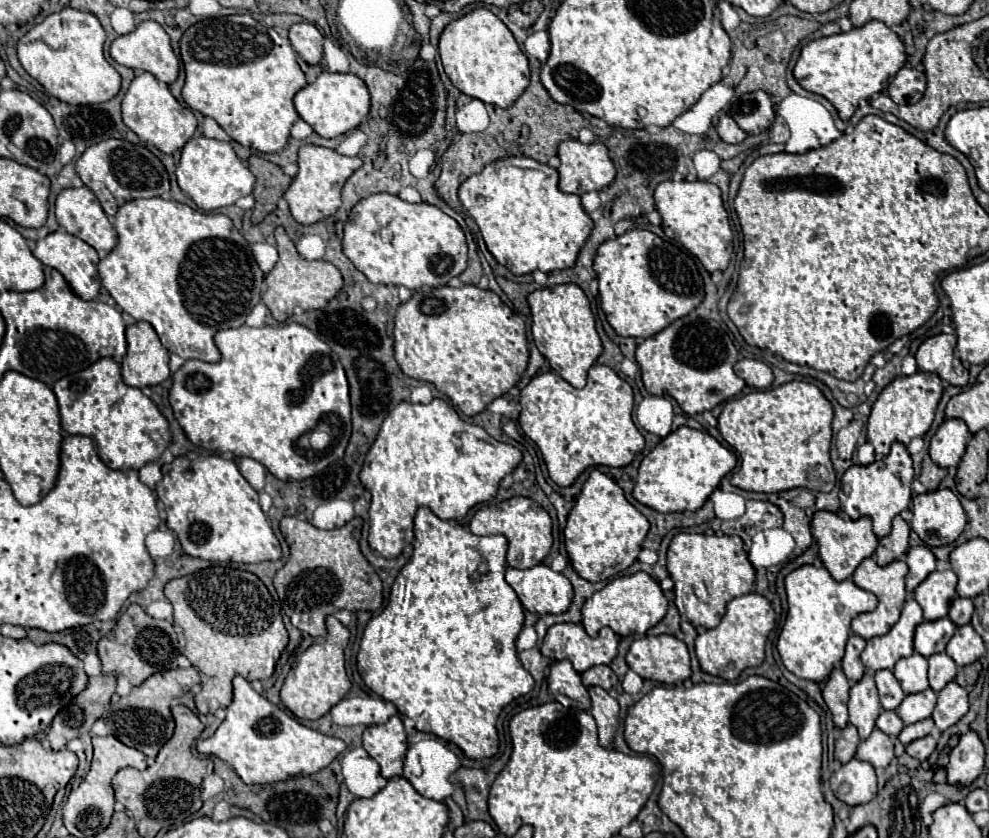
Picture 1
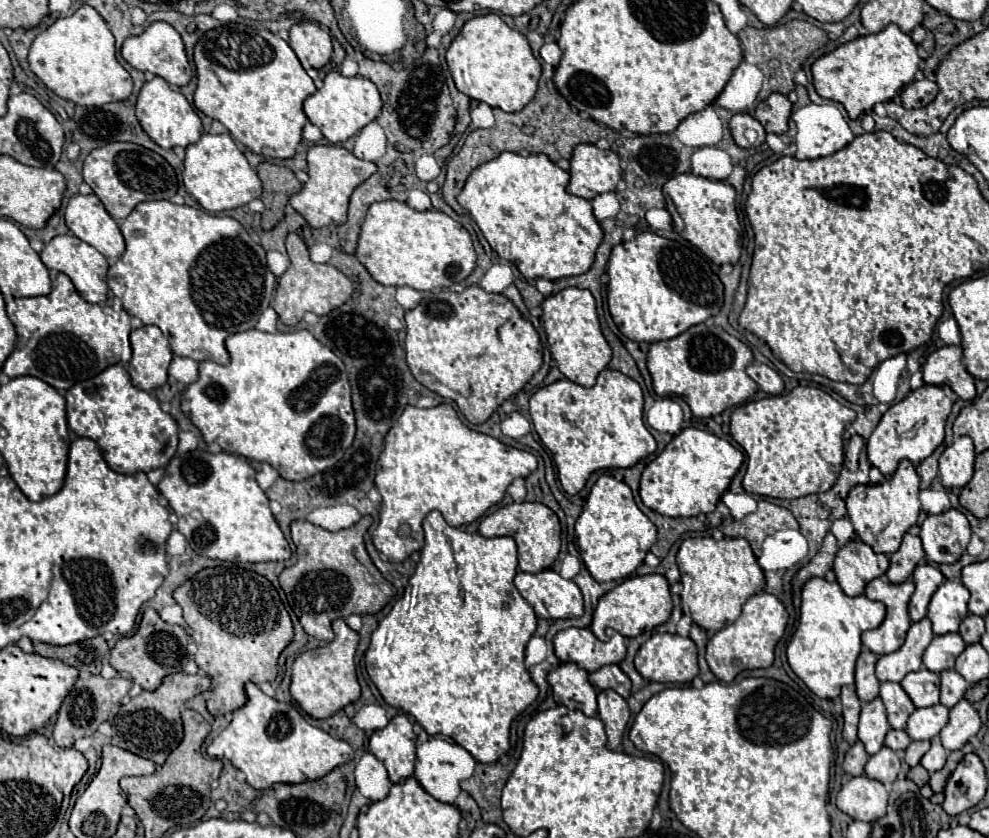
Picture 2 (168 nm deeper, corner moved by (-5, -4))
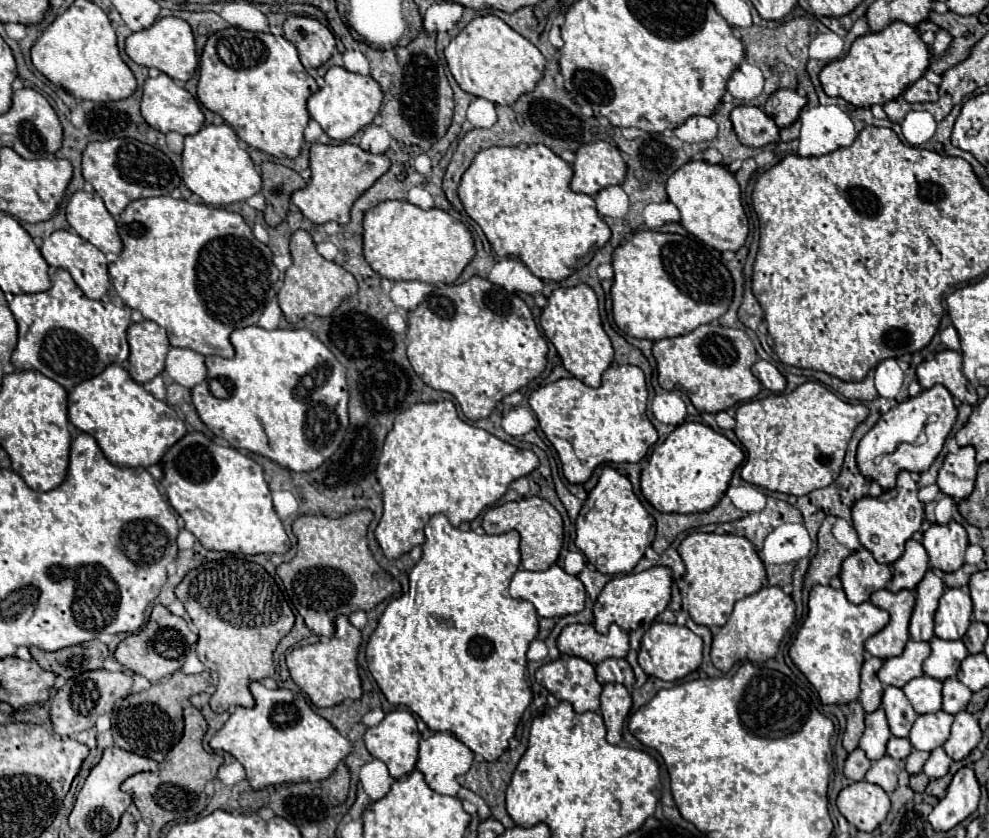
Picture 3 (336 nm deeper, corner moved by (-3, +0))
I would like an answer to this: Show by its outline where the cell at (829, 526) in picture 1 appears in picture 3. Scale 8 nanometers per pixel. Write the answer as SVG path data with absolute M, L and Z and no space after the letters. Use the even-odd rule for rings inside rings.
M867 549L855 551L851 557L845 559L845 565L841 567L843 591L855 605L869 601L871 593L885 589L891 577L891 567L877 563Z

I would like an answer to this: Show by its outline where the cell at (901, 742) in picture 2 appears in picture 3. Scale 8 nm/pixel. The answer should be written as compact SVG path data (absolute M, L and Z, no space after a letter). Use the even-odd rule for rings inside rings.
M891 737L889 745L887 745L887 755L893 759L905 759L911 753L911 743L907 739L899 739L899 737Z

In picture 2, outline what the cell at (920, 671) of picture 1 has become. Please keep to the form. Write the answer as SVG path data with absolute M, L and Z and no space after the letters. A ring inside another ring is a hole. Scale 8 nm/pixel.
M925 667L907 673L901 681L901 687L911 697L915 707L931 707L939 703L939 675Z

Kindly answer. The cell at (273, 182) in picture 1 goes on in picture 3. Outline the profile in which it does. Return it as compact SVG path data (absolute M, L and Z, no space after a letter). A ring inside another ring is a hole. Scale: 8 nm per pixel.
M269 161L261 165L261 175L263 175L263 195L267 199L265 221L267 225L275 227L285 219L291 195L297 189L303 189L307 183L297 171Z

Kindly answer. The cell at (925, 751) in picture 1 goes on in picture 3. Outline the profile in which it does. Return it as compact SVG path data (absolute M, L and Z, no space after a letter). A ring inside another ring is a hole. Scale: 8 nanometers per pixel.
M935 749L935 751L931 753L931 757L929 757L929 761L925 763L923 773L925 773L929 779L939 779L939 777L945 777L945 775L947 775L949 765L951 765L949 755L947 755L943 749Z

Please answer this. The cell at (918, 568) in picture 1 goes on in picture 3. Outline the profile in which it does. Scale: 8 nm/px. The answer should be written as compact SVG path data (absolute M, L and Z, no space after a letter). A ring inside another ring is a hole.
M929 569L917 587L917 603L909 627L909 635L913 641L931 641L935 637L935 611L939 607L943 591L943 581Z

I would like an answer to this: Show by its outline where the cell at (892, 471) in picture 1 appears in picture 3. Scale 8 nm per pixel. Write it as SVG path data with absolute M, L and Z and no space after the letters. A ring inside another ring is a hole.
M901 471L897 477L895 489L885 491L879 497L863 497L853 507L853 527L859 535L861 545L873 553L877 563L893 565L905 549L905 541L911 539L913 533L917 533L923 525L923 505L917 499L917 483L913 481L909 471Z

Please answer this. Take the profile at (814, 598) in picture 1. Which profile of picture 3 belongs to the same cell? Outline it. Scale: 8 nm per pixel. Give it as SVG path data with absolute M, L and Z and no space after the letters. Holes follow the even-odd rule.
M817 585L817 589L811 589L809 593L809 615L799 629L795 643L789 651L793 663L799 667L799 671L809 679L809 683L817 689L821 701L825 705L847 705L855 699L859 699L859 673L863 665L863 653L865 653L865 641L879 633L889 623L889 613L883 609L877 609L873 603L861 603L853 605L843 591L835 591L829 585Z

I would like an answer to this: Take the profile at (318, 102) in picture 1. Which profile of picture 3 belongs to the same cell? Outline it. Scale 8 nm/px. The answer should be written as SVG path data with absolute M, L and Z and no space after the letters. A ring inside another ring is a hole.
M331 67L325 73L325 87L313 93L307 101L309 115L323 127L323 131L337 141L345 141L353 137L359 129L373 123L383 103L383 91L373 77L363 77L351 73L343 67Z

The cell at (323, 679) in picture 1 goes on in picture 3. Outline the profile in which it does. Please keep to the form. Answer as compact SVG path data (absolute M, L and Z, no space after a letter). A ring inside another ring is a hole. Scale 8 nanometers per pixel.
M345 615L335 621L335 637L327 643L313 643L297 647L287 655L287 667L293 681L311 697L317 707L333 707L345 699L361 697L361 679L357 669L357 653L361 645L361 631L349 623Z

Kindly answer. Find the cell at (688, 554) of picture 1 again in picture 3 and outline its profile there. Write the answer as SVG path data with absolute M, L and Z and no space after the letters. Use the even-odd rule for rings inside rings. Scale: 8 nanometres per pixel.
M691 533L681 541L679 555L687 567L683 579L689 583L689 615L697 625L723 627L733 611L733 605L739 599L757 593L765 583L765 565L759 559L753 543L741 535Z

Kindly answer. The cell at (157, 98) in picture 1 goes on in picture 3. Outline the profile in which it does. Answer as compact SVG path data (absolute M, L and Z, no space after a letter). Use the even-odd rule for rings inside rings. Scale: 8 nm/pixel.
M161 73L157 79L147 79L145 87L143 87L143 101L141 101L141 115L143 119L157 131L169 133L169 131L177 131L181 135L195 135L201 127L203 127L203 113L199 109L199 103L195 101L195 97L183 89L181 85L177 85L169 75Z

